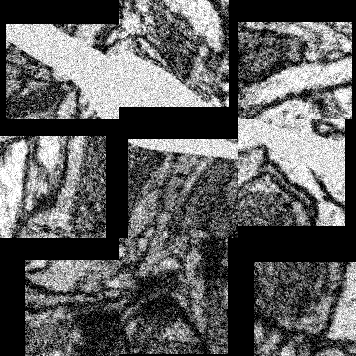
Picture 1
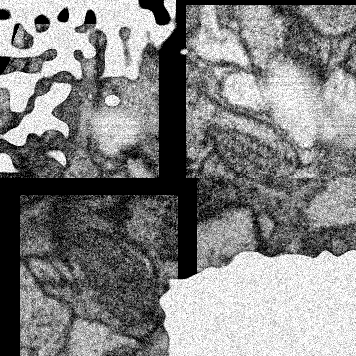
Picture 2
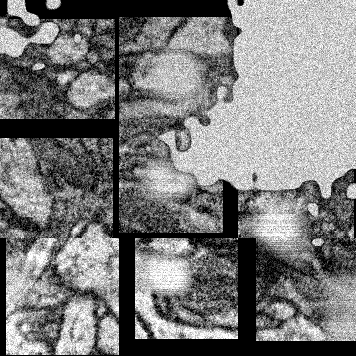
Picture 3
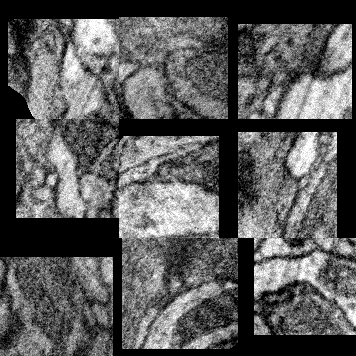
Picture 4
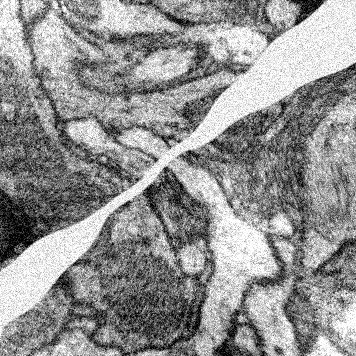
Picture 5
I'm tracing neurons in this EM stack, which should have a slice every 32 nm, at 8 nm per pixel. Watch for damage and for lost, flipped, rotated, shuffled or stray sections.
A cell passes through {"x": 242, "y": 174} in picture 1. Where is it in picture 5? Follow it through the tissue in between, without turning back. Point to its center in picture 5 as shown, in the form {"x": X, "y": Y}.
{"x": 192, "y": 261}

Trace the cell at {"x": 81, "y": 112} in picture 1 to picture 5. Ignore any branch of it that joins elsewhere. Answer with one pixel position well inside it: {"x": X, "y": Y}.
{"x": 241, "y": 43}

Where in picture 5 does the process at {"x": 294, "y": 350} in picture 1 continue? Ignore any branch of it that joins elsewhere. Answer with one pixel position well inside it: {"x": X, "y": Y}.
{"x": 88, "y": 324}

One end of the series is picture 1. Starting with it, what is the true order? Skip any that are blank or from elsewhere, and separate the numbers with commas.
1, 3, 2, 4, 5

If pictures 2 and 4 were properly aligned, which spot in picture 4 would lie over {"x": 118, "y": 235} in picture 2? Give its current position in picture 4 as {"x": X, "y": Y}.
{"x": 30, "y": 316}

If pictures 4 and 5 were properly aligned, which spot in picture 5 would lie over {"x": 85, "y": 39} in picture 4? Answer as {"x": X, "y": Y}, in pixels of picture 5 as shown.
{"x": 173, "y": 47}

